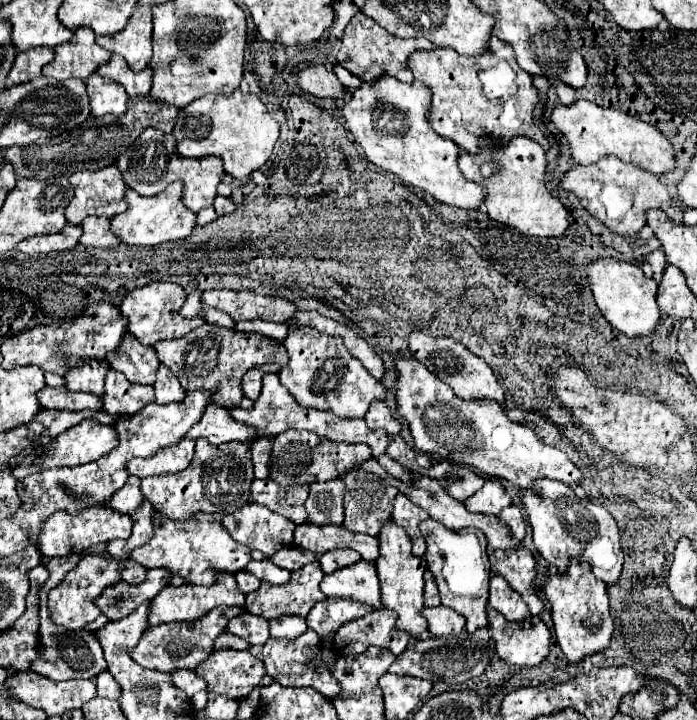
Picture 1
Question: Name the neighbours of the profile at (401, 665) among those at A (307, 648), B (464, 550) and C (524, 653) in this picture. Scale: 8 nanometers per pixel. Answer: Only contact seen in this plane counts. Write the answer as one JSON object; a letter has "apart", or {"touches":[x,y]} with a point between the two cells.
{"A":"apart","B":{"touches":[475,631]},"C":{"touches":[493,639]}}

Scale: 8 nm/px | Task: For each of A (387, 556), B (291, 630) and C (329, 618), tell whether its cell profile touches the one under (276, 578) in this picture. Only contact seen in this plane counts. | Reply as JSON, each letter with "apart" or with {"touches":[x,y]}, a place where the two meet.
{"A":"apart","B":"apart","C":"apart"}

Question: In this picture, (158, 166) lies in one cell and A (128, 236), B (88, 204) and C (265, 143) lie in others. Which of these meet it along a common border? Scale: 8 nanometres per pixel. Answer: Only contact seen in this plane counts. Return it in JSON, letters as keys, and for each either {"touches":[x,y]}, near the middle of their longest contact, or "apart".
{"A":{"touches":[163,190]},"B":{"touches":[121,174]},"C":{"touches":[198,157]}}

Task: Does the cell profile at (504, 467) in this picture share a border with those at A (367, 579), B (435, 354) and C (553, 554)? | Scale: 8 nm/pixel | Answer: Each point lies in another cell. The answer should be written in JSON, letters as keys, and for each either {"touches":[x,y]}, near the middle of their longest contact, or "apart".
{"A":"apart","B":{"touches":[451,388]},"C":{"touches":[552,480]}}

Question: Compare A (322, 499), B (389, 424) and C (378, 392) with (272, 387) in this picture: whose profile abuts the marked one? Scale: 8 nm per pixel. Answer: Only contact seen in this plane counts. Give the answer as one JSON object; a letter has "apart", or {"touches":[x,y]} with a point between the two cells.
{"A":"apart","B":{"touches":[375,429]},"C":{"touches":[311,406]}}

